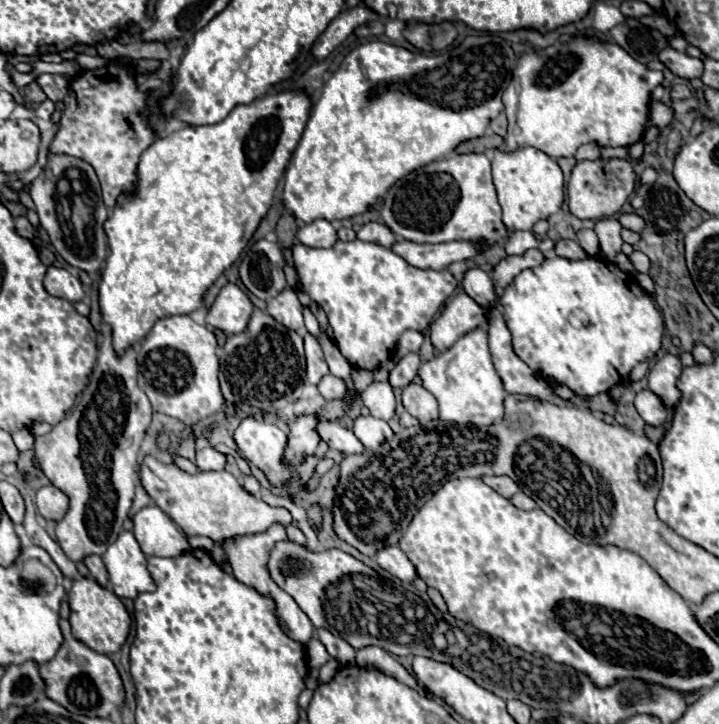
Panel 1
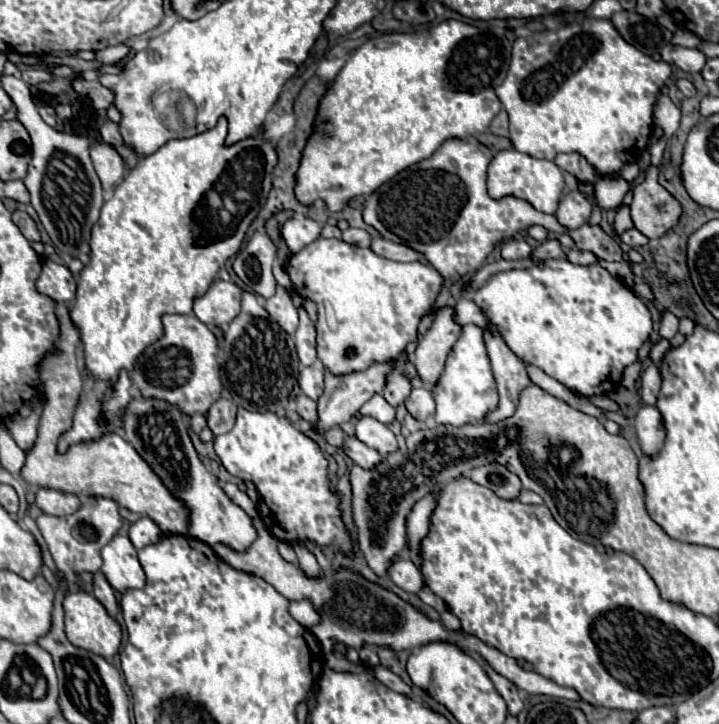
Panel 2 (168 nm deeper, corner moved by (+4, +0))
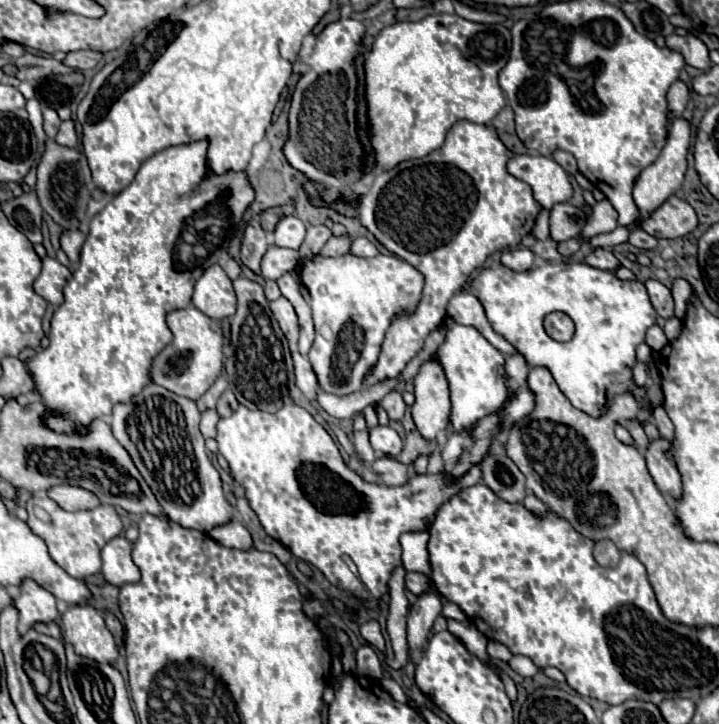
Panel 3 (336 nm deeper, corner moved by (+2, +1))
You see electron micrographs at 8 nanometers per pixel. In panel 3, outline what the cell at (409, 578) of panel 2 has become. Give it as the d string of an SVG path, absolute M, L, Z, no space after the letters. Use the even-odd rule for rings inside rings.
M408 572L406 574L406 588L412 594L420 596L420 594L424 594L428 590L428 578L422 576L422 574L418 574L418 572Z

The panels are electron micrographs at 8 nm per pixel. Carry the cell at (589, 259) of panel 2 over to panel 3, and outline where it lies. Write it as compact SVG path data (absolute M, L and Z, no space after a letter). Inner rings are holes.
M596 248L592 254L588 254L584 258L586 264L594 266L594 268L602 268L602 270L616 270L620 266L620 262L616 260L616 256L610 252L610 250L604 250L604 248Z

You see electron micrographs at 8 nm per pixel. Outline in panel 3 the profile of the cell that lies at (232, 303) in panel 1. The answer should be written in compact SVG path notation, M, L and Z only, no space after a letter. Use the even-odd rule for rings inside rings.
M210 266L194 286L192 304L214 320L230 318L236 312L236 292L232 280L220 266Z

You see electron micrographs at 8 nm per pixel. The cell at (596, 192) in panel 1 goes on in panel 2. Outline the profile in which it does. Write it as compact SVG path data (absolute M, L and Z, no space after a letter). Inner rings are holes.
M572 191L560 201L554 217L562 227L578 229L590 219L590 213L592 213L592 201L584 193Z

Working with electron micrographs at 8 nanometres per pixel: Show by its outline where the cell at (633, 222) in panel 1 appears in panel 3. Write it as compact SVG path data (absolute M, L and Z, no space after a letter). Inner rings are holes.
M672 196L662 206L658 206L650 216L642 218L640 228L654 238L678 238L692 232L698 224L694 208L680 198L678 210L678 196Z

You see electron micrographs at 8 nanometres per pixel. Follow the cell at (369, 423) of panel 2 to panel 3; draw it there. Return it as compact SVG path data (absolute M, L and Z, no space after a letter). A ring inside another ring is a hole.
M374 426L370 430L370 444L376 454L384 454L392 458L398 456L402 450L402 438L390 426Z

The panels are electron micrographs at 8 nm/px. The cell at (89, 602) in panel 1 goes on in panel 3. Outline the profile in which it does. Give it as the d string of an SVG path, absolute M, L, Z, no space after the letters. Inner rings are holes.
M68 606L62 614L62 630L66 640L70 640L80 656L108 664L114 664L114 660L118 658L116 638L106 628L102 614L94 606Z

